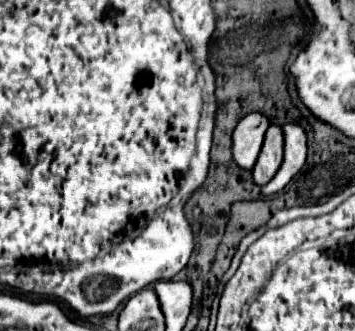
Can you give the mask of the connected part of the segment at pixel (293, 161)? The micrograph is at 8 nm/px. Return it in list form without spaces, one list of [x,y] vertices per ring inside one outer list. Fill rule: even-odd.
[[[284,124],[282,130],[286,136],[284,162],[282,162],[282,168],[276,172],[274,180],[270,180],[270,184],[262,188],[264,196],[280,192],[300,172],[300,168],[304,166],[306,156],[308,156],[308,146],[306,146],[308,138],[306,138],[304,128],[300,124]]]

